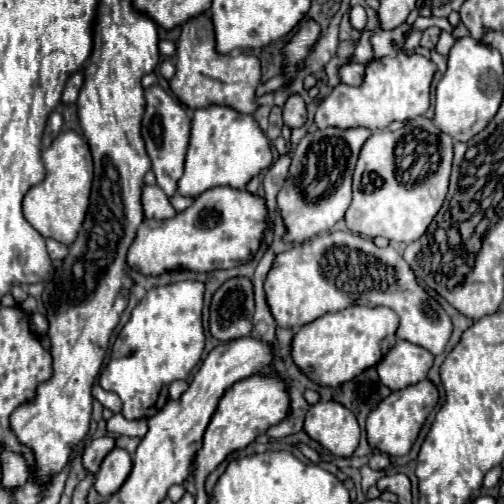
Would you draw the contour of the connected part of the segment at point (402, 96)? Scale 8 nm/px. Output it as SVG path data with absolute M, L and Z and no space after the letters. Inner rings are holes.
M396 54L372 60L366 66L366 76L360 86L338 84L328 98L324 98L316 110L318 128L370 128L372 132L384 130L394 120L412 120L422 116L430 106L430 82L436 72L436 64L420 54Z

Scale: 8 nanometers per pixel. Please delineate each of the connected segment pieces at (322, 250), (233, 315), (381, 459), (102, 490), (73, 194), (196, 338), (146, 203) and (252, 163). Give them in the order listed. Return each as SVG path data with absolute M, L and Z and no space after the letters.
M330 232L316 236L312 240L306 240L300 246L292 246L286 252L276 254L276 260L264 280L264 292L266 292L266 302L268 308L280 328L294 328L308 324L316 318L320 318L326 312L338 312L346 306L352 304L362 304L362 306L386 306L394 310L400 318L396 338L418 344L426 350L430 350L434 356L444 352L444 346L450 340L452 334L452 320L444 312L444 308L418 284L410 264L398 254L392 246L388 248L378 248L372 240L356 236L352 232Z
M248 278L226 280L210 302L210 334L220 342L244 338L252 330L254 292Z
M374 452L372 458L370 458L370 462L368 462L368 466L370 466L372 470L386 470L386 468L390 466L390 458L388 458L386 454Z
M112 448L112 452L108 452L108 456L102 460L100 470L96 474L96 490L100 496L108 498L110 494L114 494L124 480L128 478L132 470L132 458L124 448Z
M72 130L60 132L60 136L56 136L56 140L52 140L52 144L42 152L44 164L46 164L46 178L44 182L32 186L22 202L22 210L24 210L24 218L44 236L44 238L54 238L60 240L62 244L72 244L72 240L76 240L76 232L80 232L80 224L84 222L84 212L88 212L88 196L90 196L90 188L92 188L92 172L94 172L94 164L92 164L92 156L90 156L90 148L86 144L86 140L82 136L78 136Z
M196 280L152 288L148 292L148 296L138 302L138 306L132 310L130 320L116 336L116 340L112 344L112 352L110 352L110 362L100 372L98 382L104 390L120 396L122 414L128 420L150 418L156 412L160 412L164 408L164 404L168 402L170 382L186 378L192 372L192 368L198 364L202 350L204 350L204 330L202 330L202 304L204 302L202 302L202 294L204 294L204 284L196 282Z
M144 184L144 188L142 188L142 208L144 208L144 216L154 218L154 220L166 220L166 218L172 218L176 214L160 186Z
M210 106L196 110L192 118L190 144L184 162L184 174L178 180L176 192L186 198L196 198L214 186L244 188L250 178L272 164L270 140L258 128L254 116L238 114L226 106Z

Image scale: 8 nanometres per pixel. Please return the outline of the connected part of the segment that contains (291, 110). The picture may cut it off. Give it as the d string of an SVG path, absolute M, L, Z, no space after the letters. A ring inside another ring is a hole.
M290 94L284 104L284 124L298 128L306 122L306 104L300 94Z

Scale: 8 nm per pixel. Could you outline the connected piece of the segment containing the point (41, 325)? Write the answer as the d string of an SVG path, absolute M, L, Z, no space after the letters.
M40 312L32 314L32 330L38 336L46 336L48 334L48 320L44 320L44 314L40 314Z

